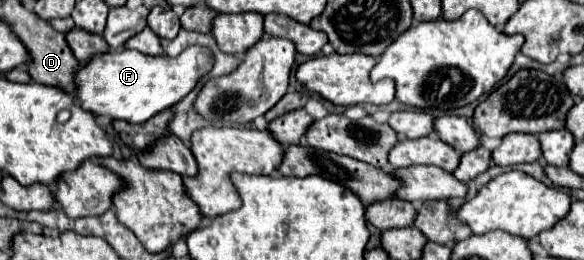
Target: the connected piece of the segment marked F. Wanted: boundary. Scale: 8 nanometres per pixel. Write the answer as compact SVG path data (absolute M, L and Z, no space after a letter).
M191 46L177 58L147 56L135 50L123 50L119 54L97 54L75 76L77 100L83 110L91 110L97 116L143 124L155 114L183 100L197 86L197 82L213 68L213 62L215 60L205 46Z

